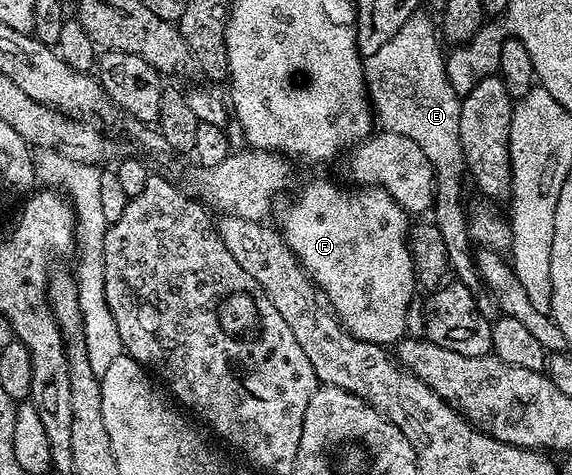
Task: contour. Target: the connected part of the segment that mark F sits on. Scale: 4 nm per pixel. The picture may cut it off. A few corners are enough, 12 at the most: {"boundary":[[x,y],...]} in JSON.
{"boundary":[[307,184],[281,236],[345,330],[406,338],[411,215]]}

